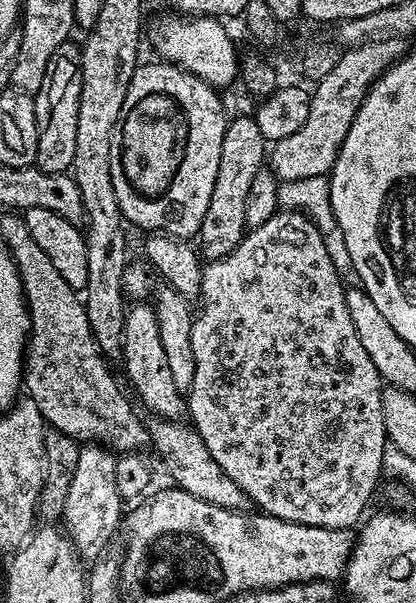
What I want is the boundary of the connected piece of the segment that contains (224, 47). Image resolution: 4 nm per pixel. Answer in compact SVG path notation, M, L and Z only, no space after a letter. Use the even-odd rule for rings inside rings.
M174 16L161 18L155 29L155 49L163 56L160 58L164 62L181 66L185 71L216 87L236 80L240 58L237 53L235 57L235 45L223 26L226 24L217 17Z

